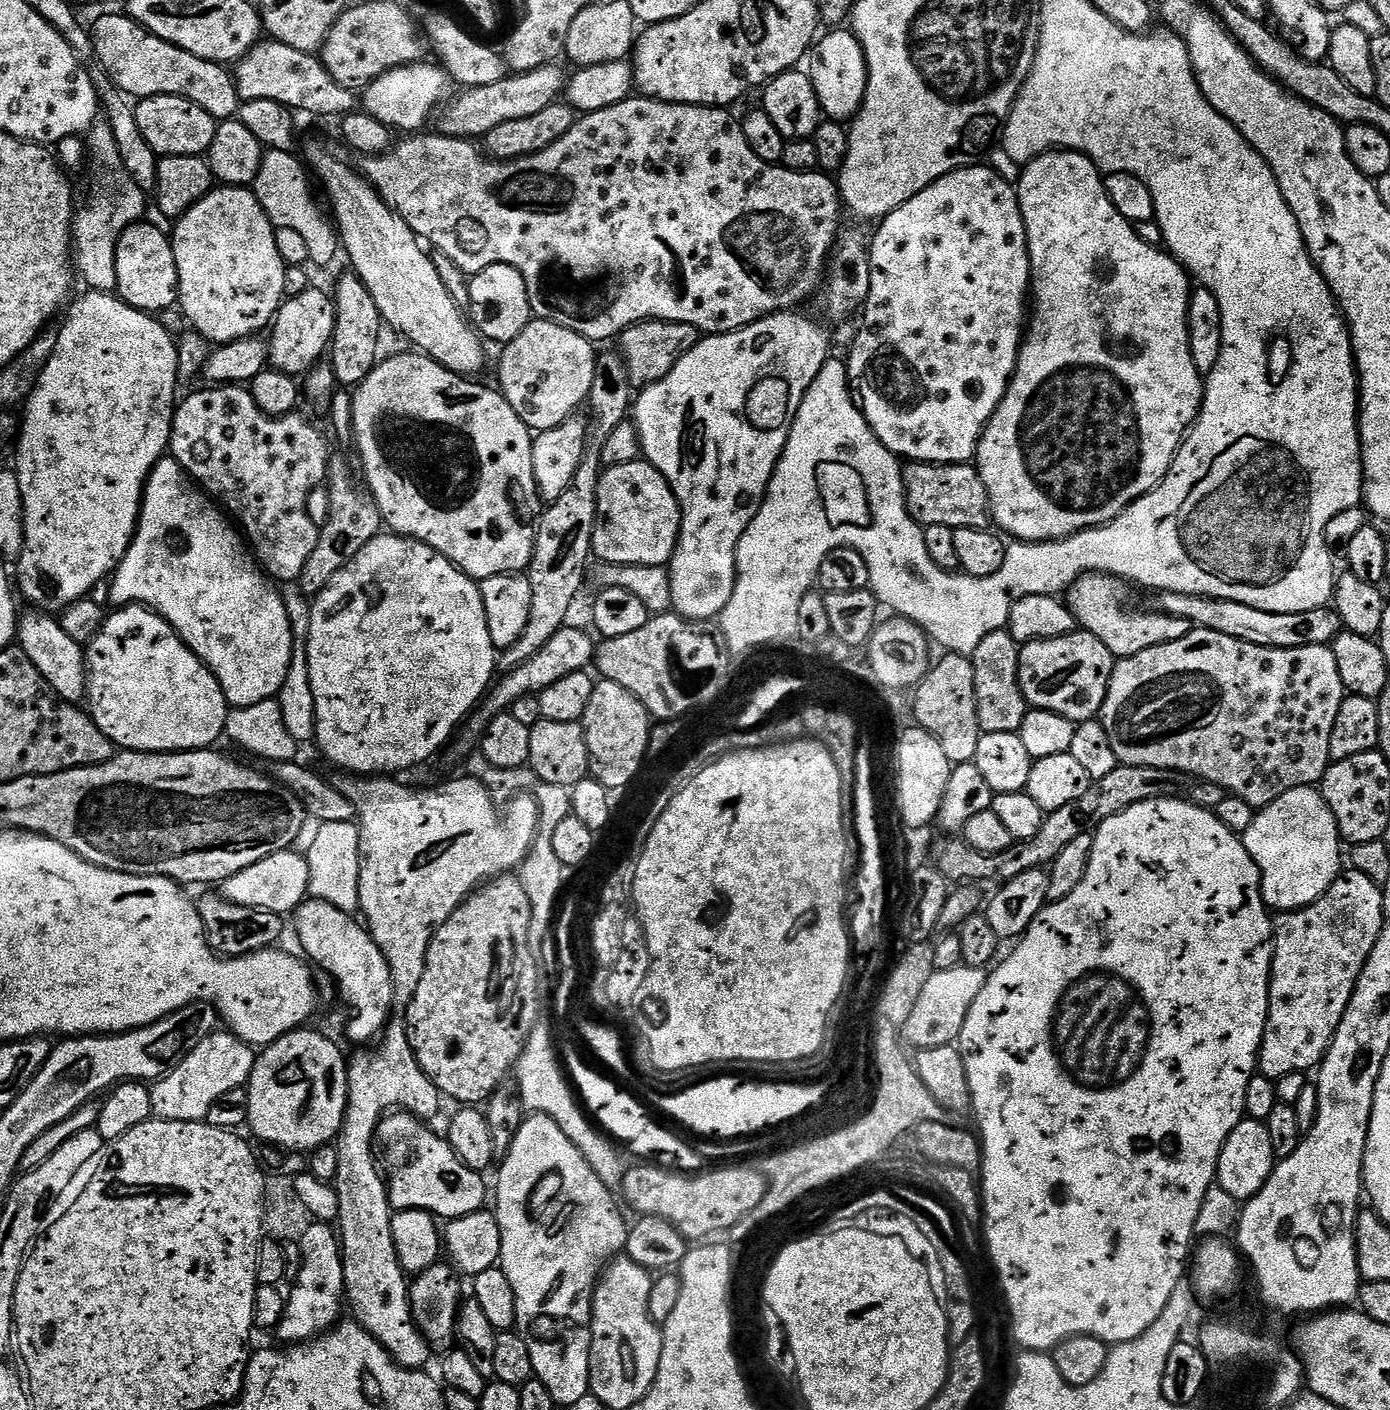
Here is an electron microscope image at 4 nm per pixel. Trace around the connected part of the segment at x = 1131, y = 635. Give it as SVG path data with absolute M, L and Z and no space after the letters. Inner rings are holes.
M1087 572L1085 576L1079 576L1066 592L1068 609L1072 612L1073 618L1076 619L1077 625L1083 631L1094 634L1094 638L1098 638L1098 642L1102 642L1112 651L1113 657L1123 658L1125 656L1133 656L1142 650L1150 650L1159 644L1174 642L1190 631L1188 621L1182 618L1174 618L1173 616L1165 616L1159 610L1153 610L1153 612L1135 612L1128 605L1128 588L1129 585L1121 580L1119 576L1105 576L1103 572Z

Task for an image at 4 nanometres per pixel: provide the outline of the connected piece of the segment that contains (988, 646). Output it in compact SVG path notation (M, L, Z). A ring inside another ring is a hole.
M1006 630L986 634L978 650L970 657L974 666L974 694L978 706L978 722L981 733L1006 734L1019 732L1022 718L1030 711L1018 682L1020 648Z

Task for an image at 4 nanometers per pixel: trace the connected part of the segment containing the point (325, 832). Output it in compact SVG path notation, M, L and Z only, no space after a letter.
M326 822L317 827L312 841L308 844L308 891L315 899L331 908L349 914L355 913L360 906L360 826L359 823Z

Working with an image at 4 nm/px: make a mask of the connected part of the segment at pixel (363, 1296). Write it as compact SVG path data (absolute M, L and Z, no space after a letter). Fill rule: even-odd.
M392 1022L387 1025L380 1045L372 1053L360 1050L356 1057L351 1057L348 1064L348 1109L344 1115L344 1124L335 1141L338 1154L338 1170L334 1181L336 1197L340 1214L338 1217L338 1239L344 1258L344 1295L346 1304L352 1307L351 1315L357 1324L392 1355L392 1359L404 1368L417 1370L425 1367L428 1360L429 1341L416 1330L412 1320L412 1311L408 1305L408 1285L406 1273L398 1262L398 1254L394 1250L392 1237L392 1207L388 1205L388 1185L385 1177L380 1176L380 1168L372 1157L372 1140L377 1139L380 1115L391 1113L393 1110L411 1112L417 1118L428 1118L440 1108L442 1093L436 1089L432 1079L424 1073L422 1066L416 1060L414 1050L408 1044L408 1034L403 1023Z

